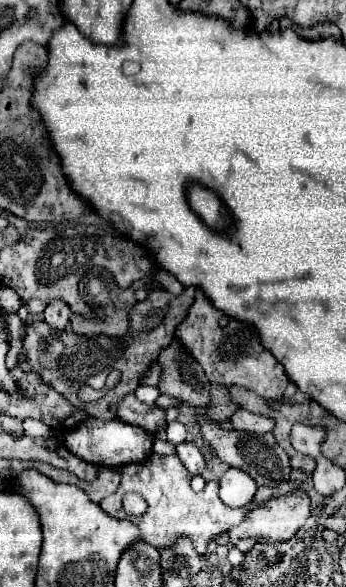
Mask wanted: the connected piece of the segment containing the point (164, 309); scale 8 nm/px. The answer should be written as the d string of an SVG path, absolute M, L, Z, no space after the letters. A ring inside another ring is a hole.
M185 287L179 297L171 295L165 289L153 289L145 301L139 301L131 309L131 315L129 315L131 341L121 341L105 335L81 337L73 331L53 329L45 321L35 321L27 327L23 349L19 353L19 365L23 371L39 373L47 385L51 385L55 391L59 391L67 401L71 401L77 407L83 407L83 405L75 393L75 385L83 385L83 383L99 385L105 381L111 369L119 369L123 373L123 379L117 385L117 403L119 403L119 399L127 393L123 385L139 383L141 375L157 359L159 351L171 341L177 325L187 317L187 311L193 303L193 293L195 293L195 287Z

